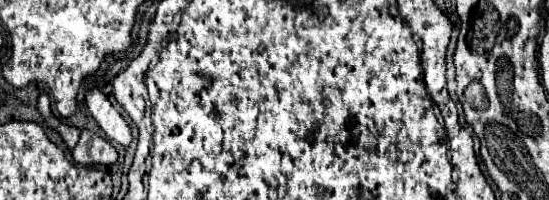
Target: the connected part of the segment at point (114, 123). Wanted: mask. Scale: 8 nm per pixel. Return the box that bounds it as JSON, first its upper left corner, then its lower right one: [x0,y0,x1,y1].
[85,89,133,147]

